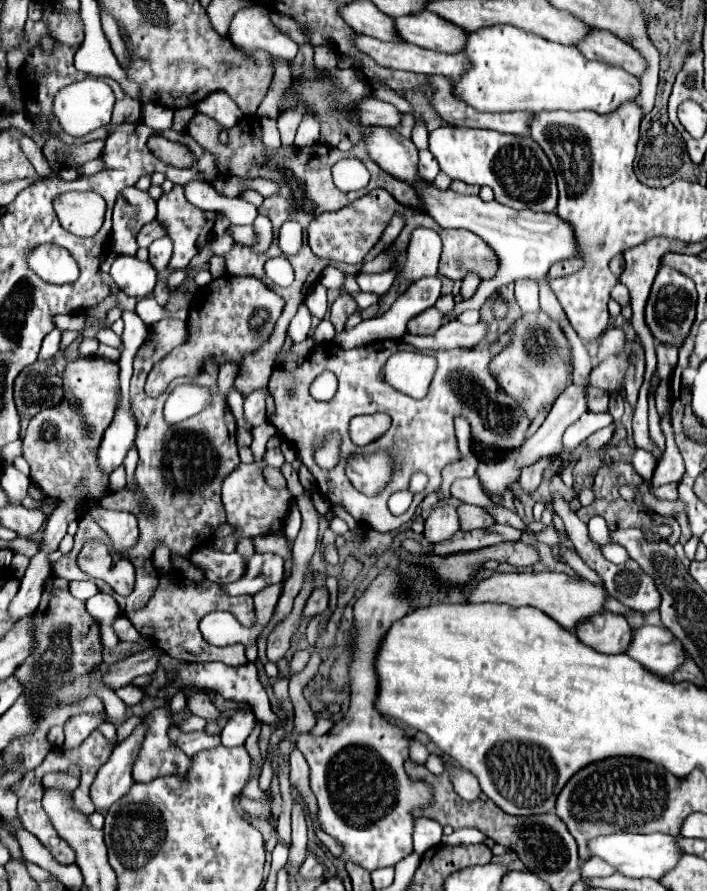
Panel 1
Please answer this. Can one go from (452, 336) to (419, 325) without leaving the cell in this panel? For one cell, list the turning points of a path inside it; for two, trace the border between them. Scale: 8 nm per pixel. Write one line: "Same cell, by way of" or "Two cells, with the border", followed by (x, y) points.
Two cells, with the border (418, 337), (436, 334), (436, 331), (438, 331), (438, 329), (440, 329), (440, 327), (443, 325), (443, 322), (446, 321)

